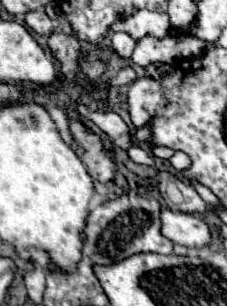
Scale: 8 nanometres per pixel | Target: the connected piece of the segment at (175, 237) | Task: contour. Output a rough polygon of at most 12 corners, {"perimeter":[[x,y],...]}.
{"perimeter":[[163,208],[161,234],[187,248],[211,244],[209,226],[193,214]]}

